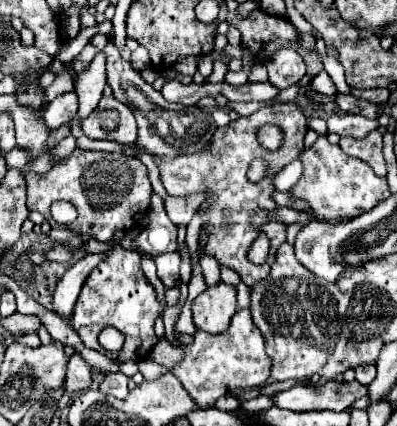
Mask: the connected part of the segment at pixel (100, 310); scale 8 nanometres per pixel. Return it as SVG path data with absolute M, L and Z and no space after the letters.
M118 246L118 248L108 250L106 258L86 278L70 322L88 348L104 352L104 354L108 354L108 352L102 350L102 346L98 344L98 340L96 340L98 332L108 324L118 328L126 336L126 342L120 352L114 352L108 356L112 356L118 362L126 362L126 360L140 362L150 354L150 350L158 342L158 336L154 334L154 320L156 320L158 312L160 312L160 308L156 302L156 292L140 268L138 252L124 250Z

